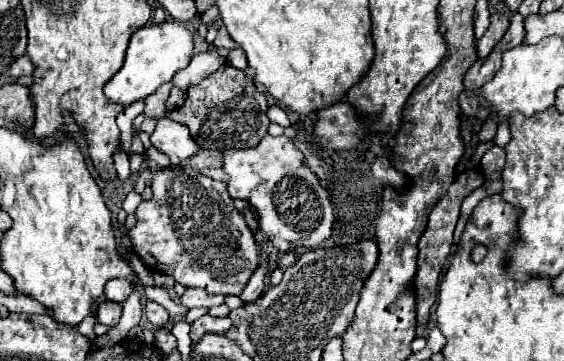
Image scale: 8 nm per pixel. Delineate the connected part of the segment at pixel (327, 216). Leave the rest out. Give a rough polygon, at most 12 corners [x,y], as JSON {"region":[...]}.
{"region":[[282,134],[222,152],[280,252],[332,234],[328,192]]}

